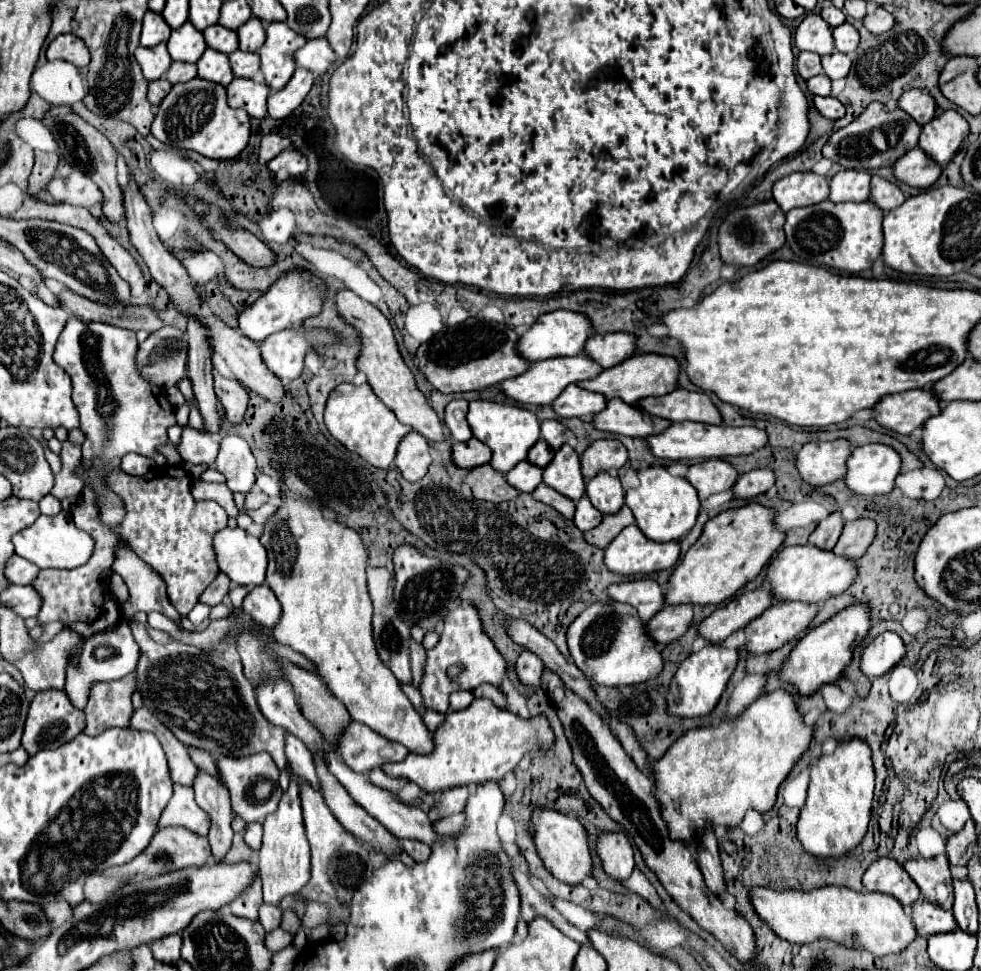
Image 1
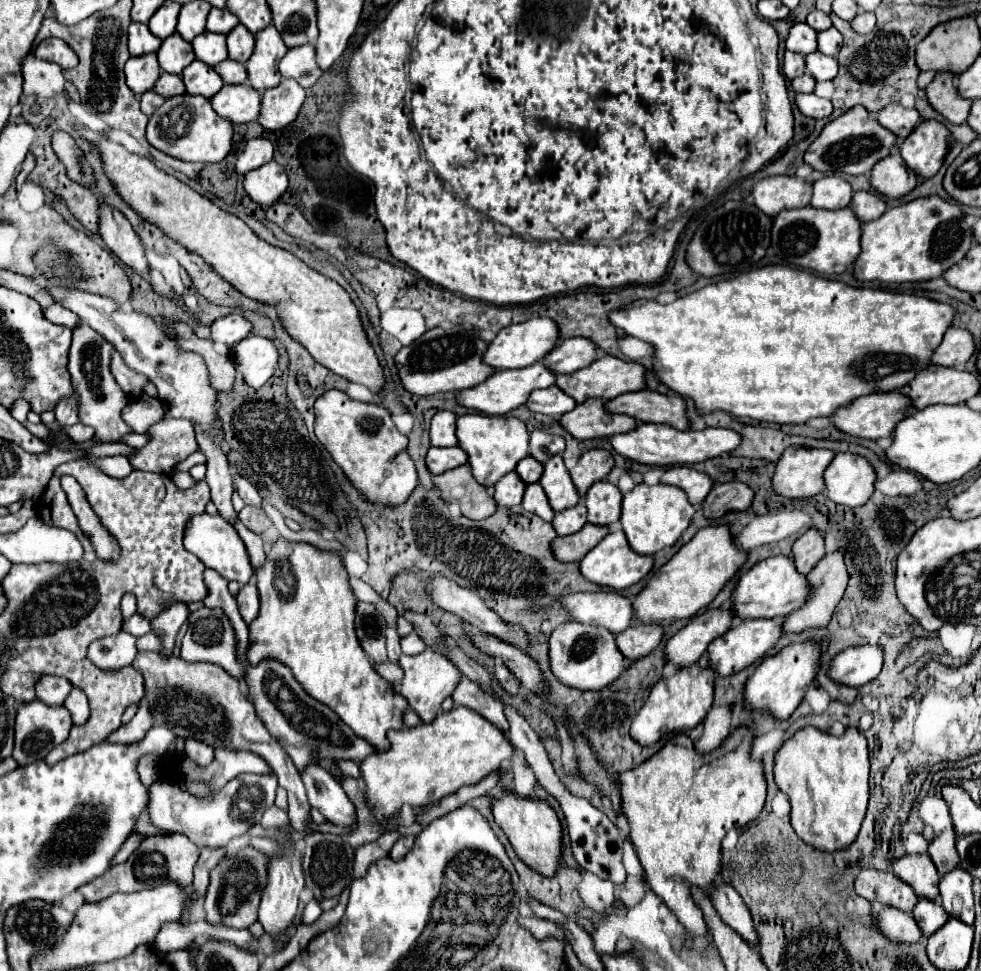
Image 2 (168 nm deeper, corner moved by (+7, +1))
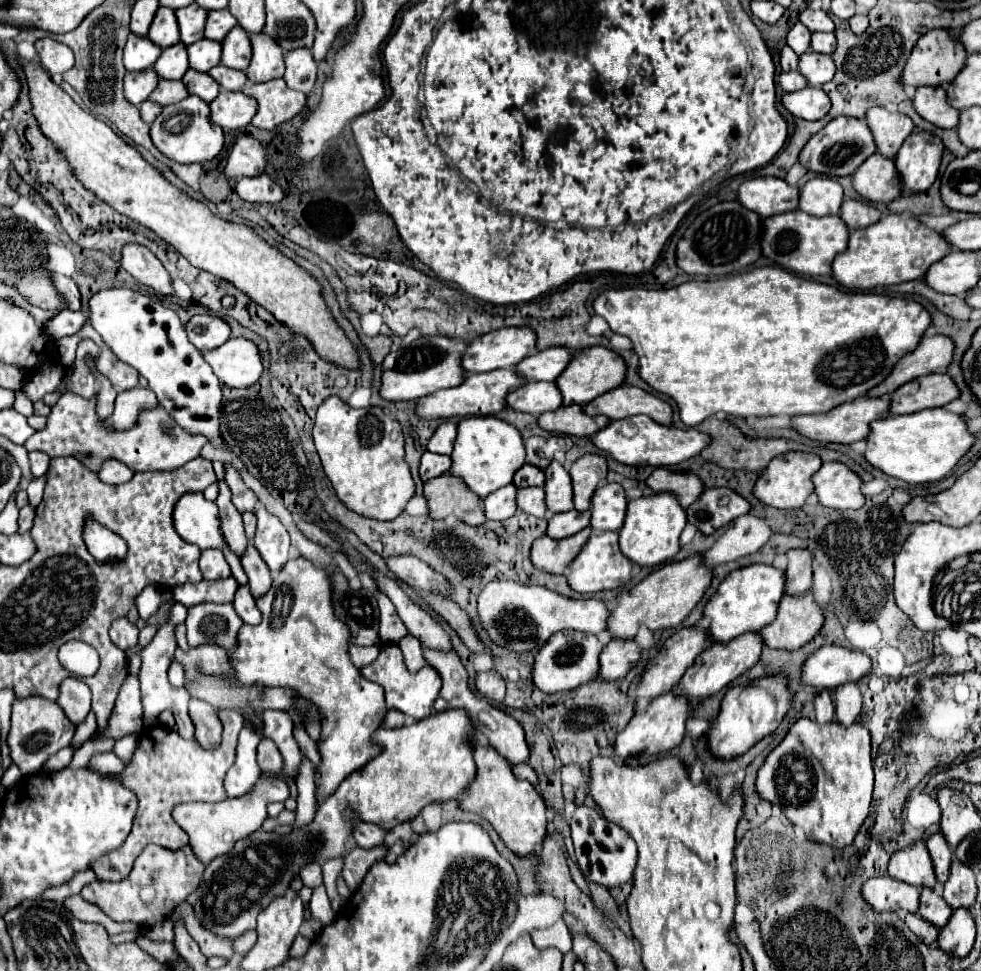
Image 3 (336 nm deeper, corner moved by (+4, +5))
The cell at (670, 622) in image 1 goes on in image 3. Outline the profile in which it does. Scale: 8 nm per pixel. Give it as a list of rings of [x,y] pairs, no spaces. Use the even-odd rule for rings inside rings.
[[[611,640],[599,654],[599,680],[623,678],[639,660],[639,646],[633,640]]]

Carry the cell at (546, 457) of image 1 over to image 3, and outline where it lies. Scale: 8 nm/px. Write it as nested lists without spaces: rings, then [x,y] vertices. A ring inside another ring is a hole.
[[[525,464],[525,466],[515,474],[515,480],[513,480],[513,484],[515,484],[517,488],[543,486],[543,482],[545,482],[543,472],[541,472],[539,468],[535,468],[535,466],[529,466],[529,464]]]

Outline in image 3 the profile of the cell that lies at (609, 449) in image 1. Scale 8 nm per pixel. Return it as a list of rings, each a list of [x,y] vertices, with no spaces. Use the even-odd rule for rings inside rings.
[[[585,454],[577,462],[573,462],[569,472],[573,478],[575,510],[579,510],[579,512],[589,510],[593,492],[605,482],[605,476],[607,476],[605,458],[599,454]]]

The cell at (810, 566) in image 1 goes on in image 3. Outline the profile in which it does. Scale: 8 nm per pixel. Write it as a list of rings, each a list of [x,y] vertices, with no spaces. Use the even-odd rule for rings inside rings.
[[[751,564],[731,572],[719,584],[717,592],[709,598],[709,602],[703,608],[703,618],[709,620],[707,626],[709,640],[717,644],[727,644],[729,640],[745,632],[759,632],[763,626],[775,620],[779,600],[783,598],[783,588],[785,588],[785,572],[769,564]]]

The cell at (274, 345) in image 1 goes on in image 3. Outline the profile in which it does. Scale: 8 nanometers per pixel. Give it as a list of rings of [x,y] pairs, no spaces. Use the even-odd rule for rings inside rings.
[[[229,338],[215,350],[205,354],[215,376],[231,388],[247,388],[257,382],[263,372],[257,346],[247,338]]]

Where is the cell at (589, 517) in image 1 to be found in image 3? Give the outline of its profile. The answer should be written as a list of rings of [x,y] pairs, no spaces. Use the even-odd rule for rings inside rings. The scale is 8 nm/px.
[[[569,510],[569,512],[563,512],[563,514],[555,514],[549,520],[547,536],[553,538],[553,540],[561,540],[561,538],[567,538],[567,536],[573,536],[573,534],[581,532],[583,528],[587,528],[589,520],[591,520],[591,512],[589,510],[585,510],[585,512]]]

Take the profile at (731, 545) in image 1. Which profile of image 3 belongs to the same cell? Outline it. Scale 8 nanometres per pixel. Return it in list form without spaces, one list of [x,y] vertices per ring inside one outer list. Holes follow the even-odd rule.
[[[699,554],[653,570],[637,586],[623,588],[617,594],[615,606],[611,608],[607,618],[607,632],[611,634],[611,640],[633,640],[639,626],[645,626],[651,632],[677,628],[689,616],[695,604],[703,598],[709,584],[711,584],[711,568],[701,566]]]

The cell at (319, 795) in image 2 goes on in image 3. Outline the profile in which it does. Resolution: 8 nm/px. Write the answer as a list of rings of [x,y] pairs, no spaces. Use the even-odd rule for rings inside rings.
[[[357,824],[355,826],[355,842],[361,848],[375,848],[375,846],[383,846],[385,838],[387,838],[387,830],[383,830],[381,826],[375,824]]]

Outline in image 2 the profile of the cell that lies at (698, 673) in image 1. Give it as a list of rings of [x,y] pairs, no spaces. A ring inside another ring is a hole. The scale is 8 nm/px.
[[[678,668],[672,676],[662,678],[652,688],[642,710],[634,716],[632,728],[630,728],[632,738],[638,744],[646,746],[646,744],[658,742],[658,738],[662,738],[664,734],[692,730],[694,726],[698,726],[712,706],[714,678],[716,678],[716,672],[712,672],[712,668],[700,668],[696,676],[690,672],[690,668]]]

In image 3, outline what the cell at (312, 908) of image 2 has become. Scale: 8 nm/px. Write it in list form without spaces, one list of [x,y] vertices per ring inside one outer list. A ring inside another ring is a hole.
[[[319,886],[313,890],[313,896],[311,896],[311,902],[309,902],[309,908],[311,908],[311,916],[323,924],[331,924],[336,919],[336,913],[332,910],[328,895],[325,894],[325,888]]]

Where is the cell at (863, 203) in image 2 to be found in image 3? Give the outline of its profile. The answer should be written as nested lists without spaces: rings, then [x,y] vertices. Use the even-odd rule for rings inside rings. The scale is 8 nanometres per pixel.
[[[845,200],[841,204],[839,216],[843,218],[843,222],[847,224],[847,228],[851,232],[859,230],[859,228],[865,228],[865,226],[871,226],[881,218],[879,210],[875,210],[871,204],[861,202],[861,200]]]

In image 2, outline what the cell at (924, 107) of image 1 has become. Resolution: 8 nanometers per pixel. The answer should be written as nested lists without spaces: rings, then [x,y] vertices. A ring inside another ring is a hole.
[[[888,104],[878,112],[878,122],[892,130],[898,138],[906,138],[914,126],[920,122],[920,112],[916,108],[904,108],[900,104]]]

